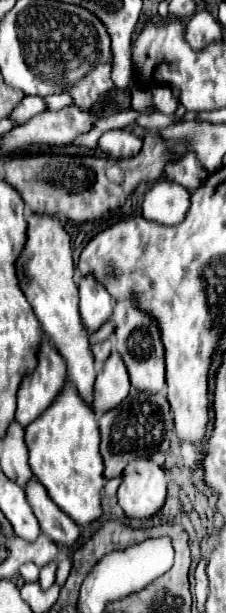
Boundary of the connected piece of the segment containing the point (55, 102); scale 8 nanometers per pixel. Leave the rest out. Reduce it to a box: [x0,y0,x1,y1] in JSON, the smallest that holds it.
[44,95,72,109]

